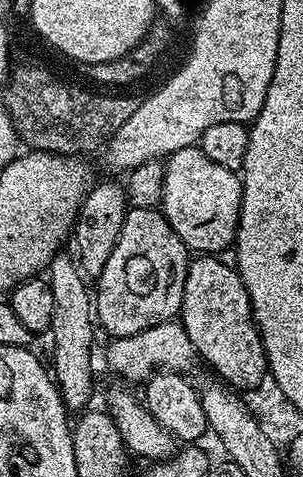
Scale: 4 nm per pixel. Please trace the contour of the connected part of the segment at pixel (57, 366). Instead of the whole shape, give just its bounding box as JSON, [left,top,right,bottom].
[46,251,98,411]

